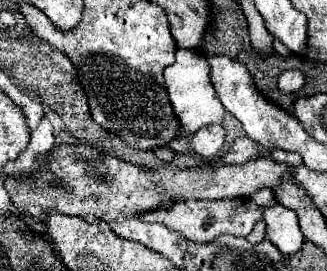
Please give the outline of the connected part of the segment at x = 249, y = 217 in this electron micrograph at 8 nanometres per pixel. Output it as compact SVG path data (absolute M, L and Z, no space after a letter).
M188 199L188 201L176 203L170 211L168 209L156 209L156 211L138 213L134 217L144 221L144 223L160 221L166 227L182 233L186 239L190 239L194 243L208 243L208 241L212 241L212 239L216 239L220 235L246 237L252 231L254 223L262 219L262 209L256 203L252 203L250 199L220 199L220 201Z

